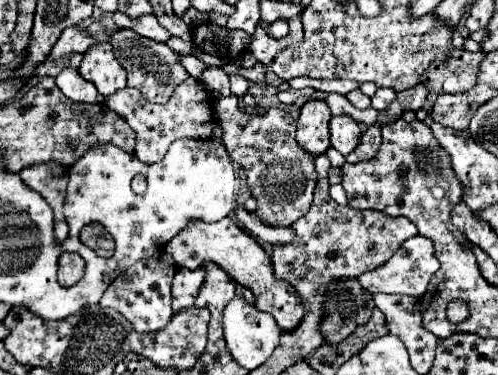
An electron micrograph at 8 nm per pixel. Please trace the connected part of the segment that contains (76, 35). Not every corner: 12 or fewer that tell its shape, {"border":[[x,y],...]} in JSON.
{"border":[[65,28],[47,62],[85,52],[95,40],[77,28]]}

